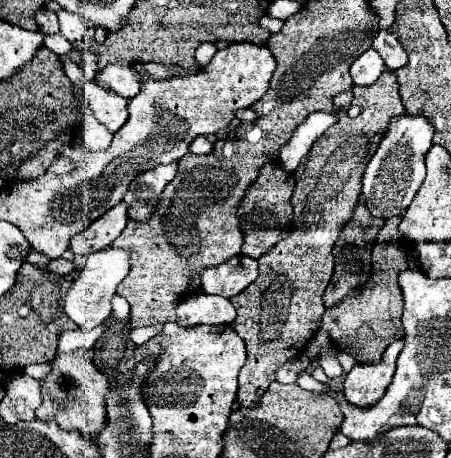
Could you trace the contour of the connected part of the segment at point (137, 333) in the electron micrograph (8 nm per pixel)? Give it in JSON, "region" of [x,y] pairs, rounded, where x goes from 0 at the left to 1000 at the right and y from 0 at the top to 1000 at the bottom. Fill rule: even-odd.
{"region":[[[333,710],[319,718],[288,718],[288,745],[297,745],[302,753],[315,753],[315,745],[324,745],[328,736],[337,736],[337,727],[346,727],[350,710]]]}

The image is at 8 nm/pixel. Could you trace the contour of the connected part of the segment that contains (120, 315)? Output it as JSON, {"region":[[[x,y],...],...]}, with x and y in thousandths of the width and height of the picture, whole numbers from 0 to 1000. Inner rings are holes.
{"region":[[[253,644],[253,653],[248,653],[248,692],[253,692],[253,701],[262,705],[262,701],[284,697],[284,683],[288,683],[284,657],[271,644]]]}

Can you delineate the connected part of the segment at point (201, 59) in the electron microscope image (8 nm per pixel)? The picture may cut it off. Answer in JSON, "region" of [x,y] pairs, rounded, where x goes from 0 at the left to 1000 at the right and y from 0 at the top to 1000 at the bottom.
{"region":[[[448,94],[448,103],[435,107],[435,120],[430,120],[430,133],[439,146],[452,146],[479,116],[479,103],[470,94]]]}

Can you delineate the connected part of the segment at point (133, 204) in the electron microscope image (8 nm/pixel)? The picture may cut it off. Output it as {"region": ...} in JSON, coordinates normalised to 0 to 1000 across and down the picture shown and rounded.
{"region":[[[390,356],[350,360],[324,378],[310,378],[284,408],[275,439],[284,443],[284,469],[302,483],[324,483],[355,434],[359,413],[386,391],[395,373]]]}

